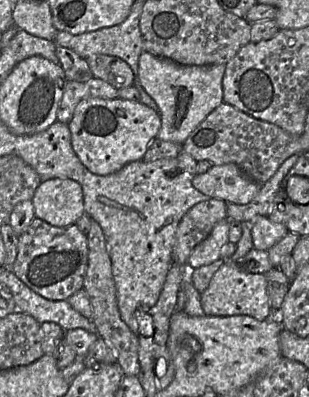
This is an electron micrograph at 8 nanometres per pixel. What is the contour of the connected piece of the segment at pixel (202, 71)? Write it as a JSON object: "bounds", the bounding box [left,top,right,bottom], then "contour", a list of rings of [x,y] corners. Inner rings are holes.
{"bounds":[139,51,225,145],"contour":[[[143,51],[139,57],[140,83],[158,106],[161,128],[158,138],[183,145],[196,127],[223,103],[222,80],[225,65],[182,65]]]}

